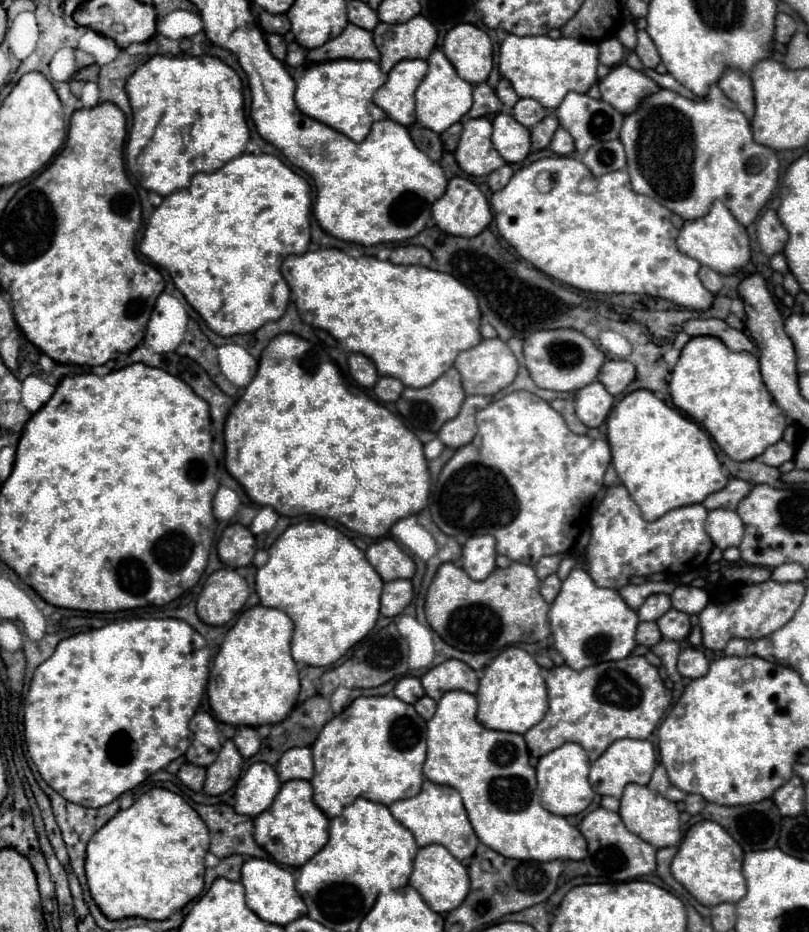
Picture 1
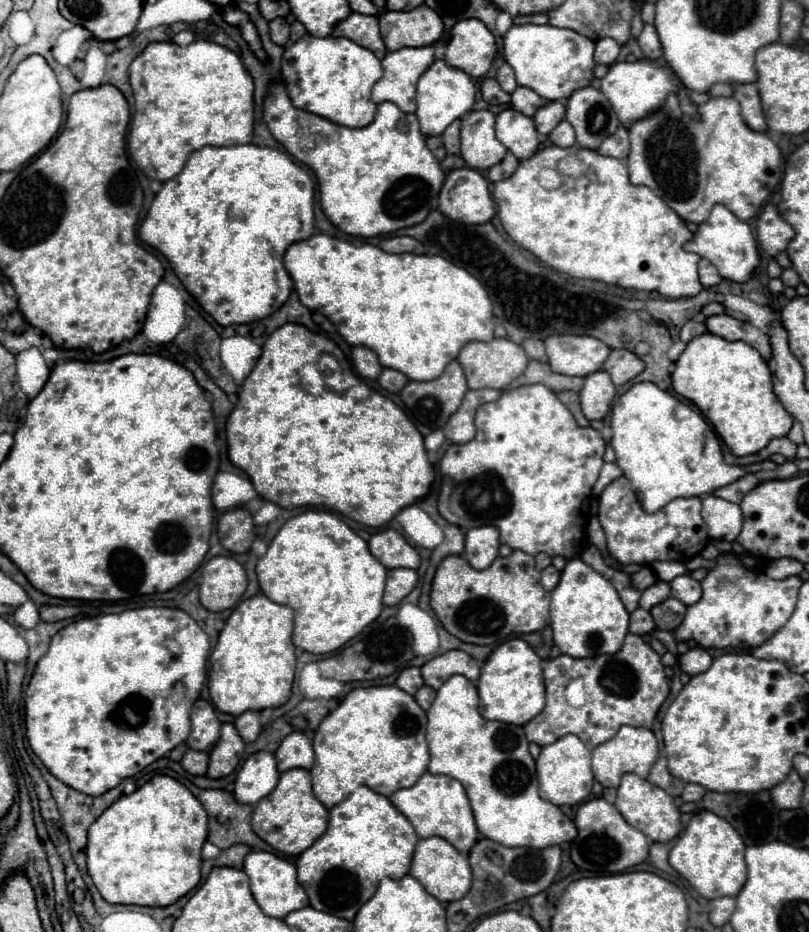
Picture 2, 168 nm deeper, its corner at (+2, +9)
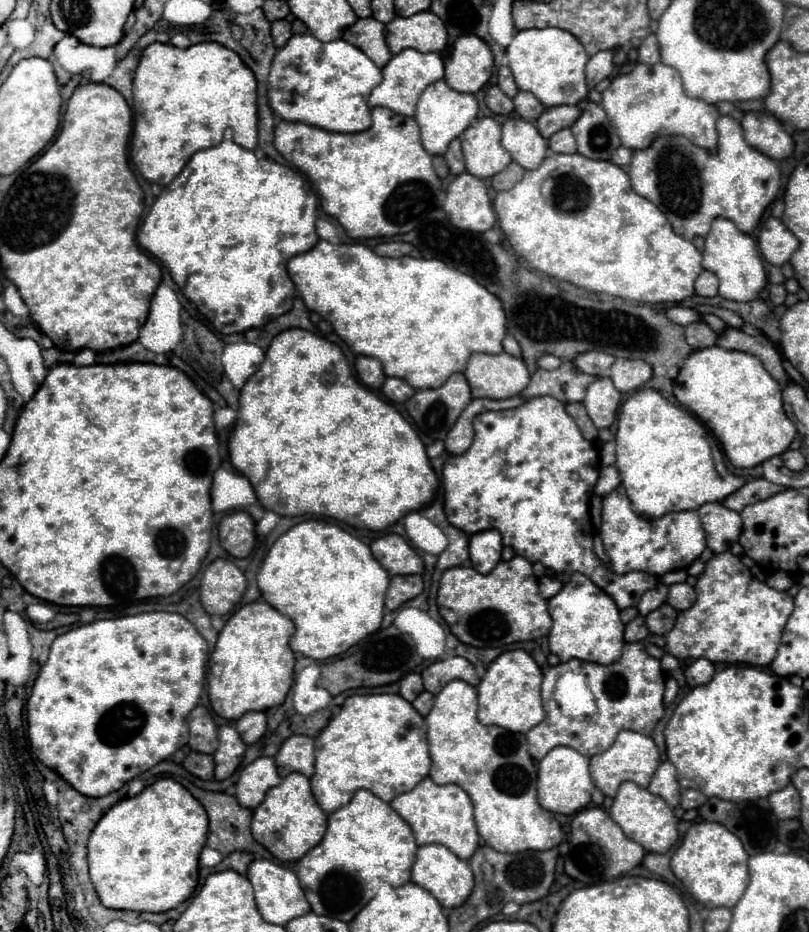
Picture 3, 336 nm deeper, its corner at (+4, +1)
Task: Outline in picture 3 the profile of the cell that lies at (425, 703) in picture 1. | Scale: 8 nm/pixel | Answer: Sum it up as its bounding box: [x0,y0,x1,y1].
[412,692,434,716]

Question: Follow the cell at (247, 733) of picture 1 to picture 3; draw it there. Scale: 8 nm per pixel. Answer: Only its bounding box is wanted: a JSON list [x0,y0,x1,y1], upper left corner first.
[236,712,266,744]

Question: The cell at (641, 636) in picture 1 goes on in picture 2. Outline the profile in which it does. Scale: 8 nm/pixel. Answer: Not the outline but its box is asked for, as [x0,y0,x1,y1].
[630,608,656,634]

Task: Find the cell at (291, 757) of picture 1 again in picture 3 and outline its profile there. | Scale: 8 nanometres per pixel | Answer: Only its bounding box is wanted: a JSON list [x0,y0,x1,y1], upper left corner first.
[276,736,314,778]

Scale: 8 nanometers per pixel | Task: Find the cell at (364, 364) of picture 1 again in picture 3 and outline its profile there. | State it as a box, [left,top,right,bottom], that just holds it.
[356,356,386,390]

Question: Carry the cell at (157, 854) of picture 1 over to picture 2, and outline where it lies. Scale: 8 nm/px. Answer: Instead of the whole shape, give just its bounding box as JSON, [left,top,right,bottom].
[88,776,208,906]

